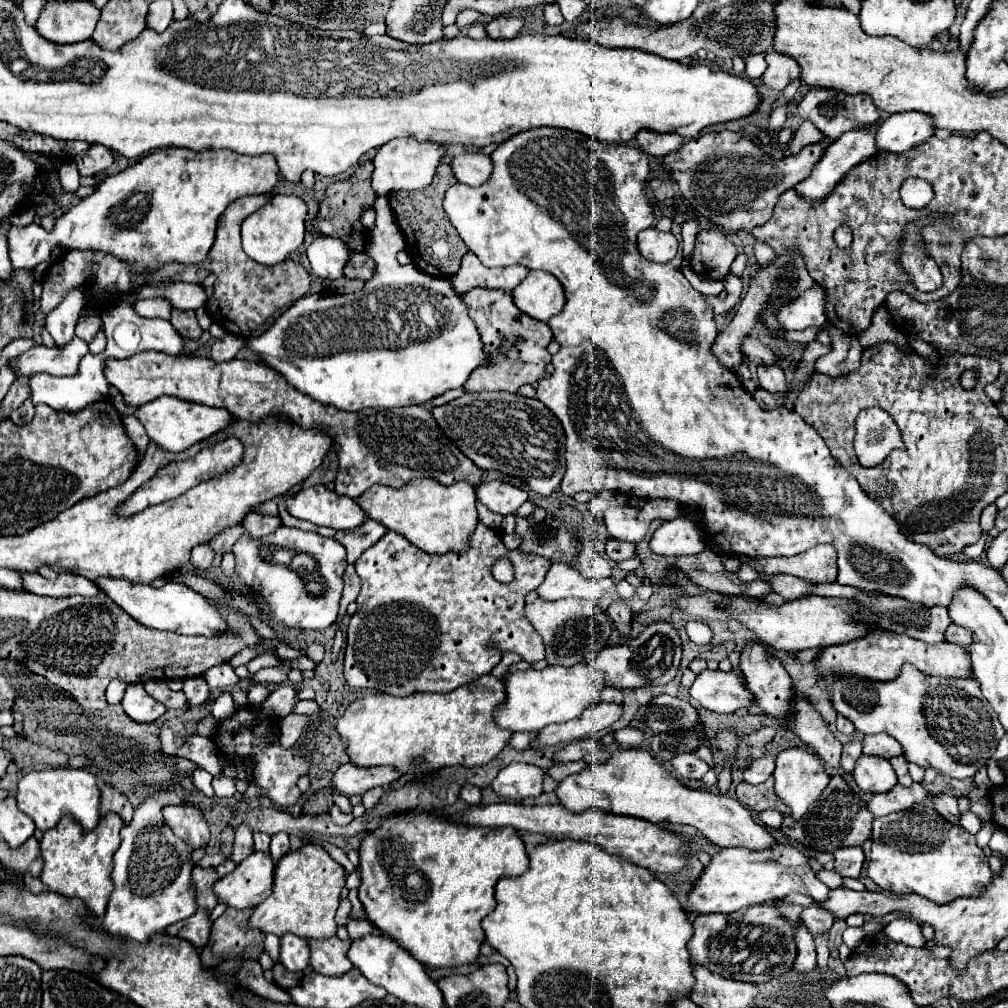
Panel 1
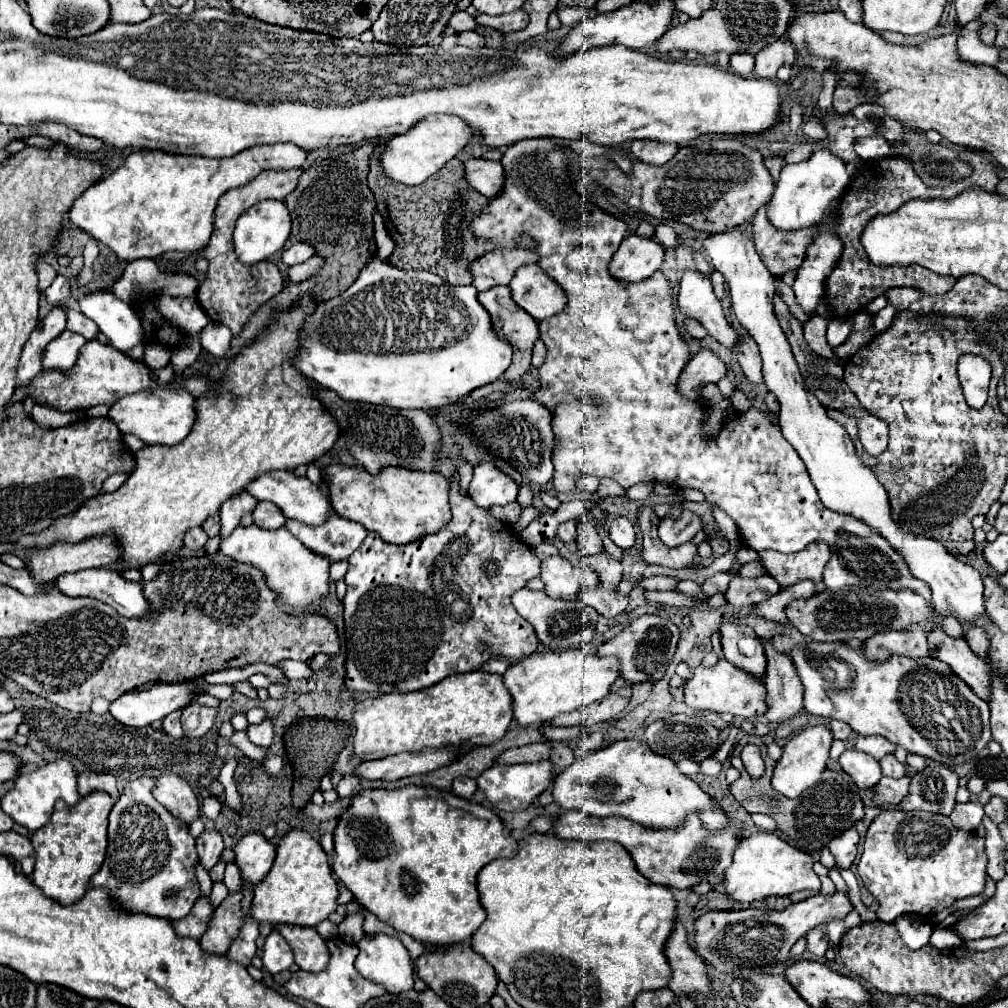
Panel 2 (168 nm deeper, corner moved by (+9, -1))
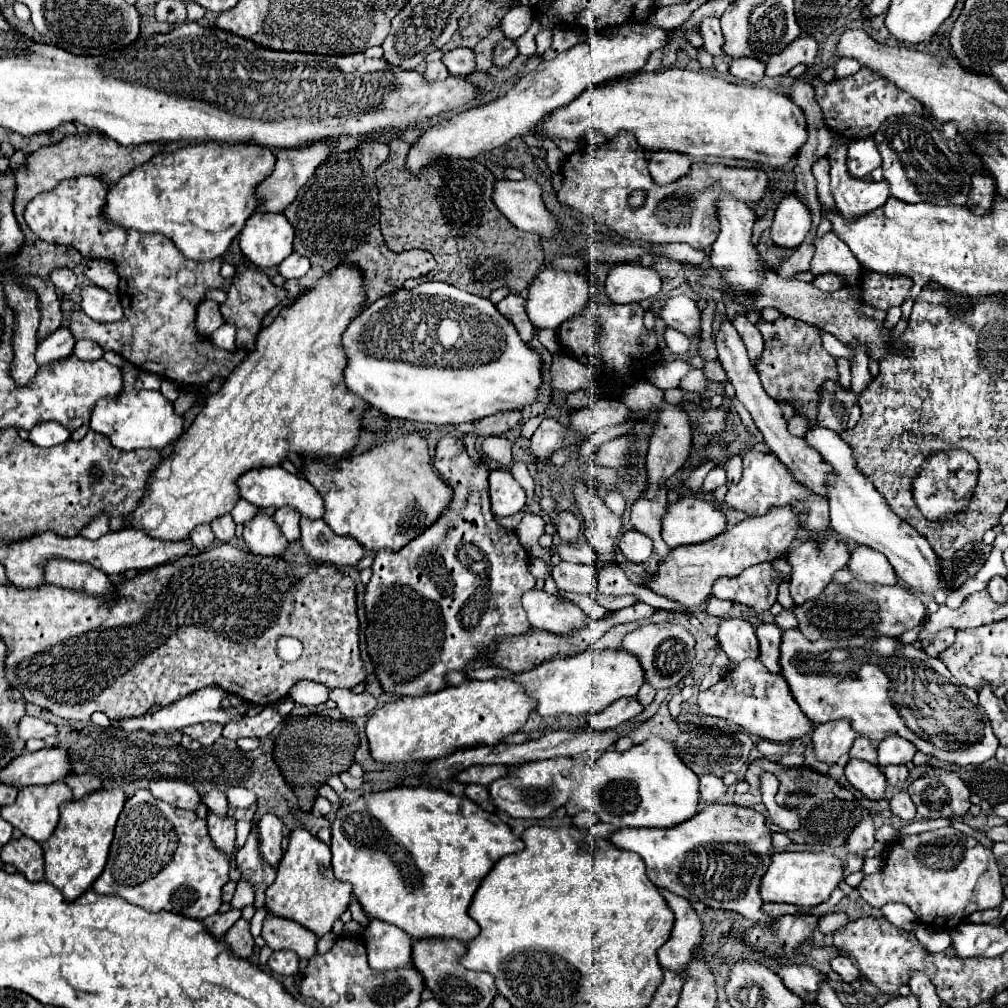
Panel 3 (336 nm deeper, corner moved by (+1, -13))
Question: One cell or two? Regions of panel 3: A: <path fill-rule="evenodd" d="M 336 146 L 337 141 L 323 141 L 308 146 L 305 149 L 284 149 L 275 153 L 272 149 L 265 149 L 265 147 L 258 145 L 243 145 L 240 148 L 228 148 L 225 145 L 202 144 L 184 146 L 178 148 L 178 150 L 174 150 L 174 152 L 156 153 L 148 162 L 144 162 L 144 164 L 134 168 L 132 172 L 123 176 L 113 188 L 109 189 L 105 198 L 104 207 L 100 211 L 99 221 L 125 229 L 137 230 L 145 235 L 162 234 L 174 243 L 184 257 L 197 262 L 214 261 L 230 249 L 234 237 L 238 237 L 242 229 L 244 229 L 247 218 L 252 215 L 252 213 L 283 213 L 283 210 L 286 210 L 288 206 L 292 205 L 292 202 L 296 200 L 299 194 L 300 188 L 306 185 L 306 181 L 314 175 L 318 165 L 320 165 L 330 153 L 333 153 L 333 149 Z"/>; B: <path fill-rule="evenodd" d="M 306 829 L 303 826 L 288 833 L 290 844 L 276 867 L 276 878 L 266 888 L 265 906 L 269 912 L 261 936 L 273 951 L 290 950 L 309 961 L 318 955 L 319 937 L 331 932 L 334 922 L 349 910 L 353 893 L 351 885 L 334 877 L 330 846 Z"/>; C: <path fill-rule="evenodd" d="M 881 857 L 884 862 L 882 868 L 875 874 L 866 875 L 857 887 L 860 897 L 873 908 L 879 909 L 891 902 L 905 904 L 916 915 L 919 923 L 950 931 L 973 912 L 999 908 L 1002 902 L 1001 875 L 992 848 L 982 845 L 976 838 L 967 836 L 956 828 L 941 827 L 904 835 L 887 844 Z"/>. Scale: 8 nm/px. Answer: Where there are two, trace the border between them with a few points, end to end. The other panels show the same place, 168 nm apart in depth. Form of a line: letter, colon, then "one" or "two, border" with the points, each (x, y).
A: two, border (276, 153), (273, 170), (253, 191), (257, 200), (253, 209), (254, 212)
B: two, border (268, 912), (288, 920), (297, 921), (319, 936)
C: one

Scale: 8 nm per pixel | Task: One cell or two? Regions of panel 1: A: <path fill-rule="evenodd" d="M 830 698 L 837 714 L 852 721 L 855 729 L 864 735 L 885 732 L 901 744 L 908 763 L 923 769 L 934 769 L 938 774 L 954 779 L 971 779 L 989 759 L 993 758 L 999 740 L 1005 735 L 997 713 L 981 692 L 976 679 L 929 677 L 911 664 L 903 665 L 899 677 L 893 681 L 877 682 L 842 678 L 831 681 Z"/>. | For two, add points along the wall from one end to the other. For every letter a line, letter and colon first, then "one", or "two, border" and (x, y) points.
A: one

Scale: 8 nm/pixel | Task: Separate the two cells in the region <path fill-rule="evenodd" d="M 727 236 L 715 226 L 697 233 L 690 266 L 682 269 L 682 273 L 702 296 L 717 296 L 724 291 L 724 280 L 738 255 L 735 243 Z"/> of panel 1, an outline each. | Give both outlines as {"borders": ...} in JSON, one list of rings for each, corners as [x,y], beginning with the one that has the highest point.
{"borders":[[[[715,226],[699,231],[690,255],[690,268],[714,281],[725,280],[738,255],[735,243],[731,243],[727,236]]],[[[690,266],[682,269],[682,273],[693,288],[698,291],[698,293],[702,293],[702,296],[717,296],[724,291],[724,280],[714,281],[714,279],[700,276],[700,274],[695,273]]]]}

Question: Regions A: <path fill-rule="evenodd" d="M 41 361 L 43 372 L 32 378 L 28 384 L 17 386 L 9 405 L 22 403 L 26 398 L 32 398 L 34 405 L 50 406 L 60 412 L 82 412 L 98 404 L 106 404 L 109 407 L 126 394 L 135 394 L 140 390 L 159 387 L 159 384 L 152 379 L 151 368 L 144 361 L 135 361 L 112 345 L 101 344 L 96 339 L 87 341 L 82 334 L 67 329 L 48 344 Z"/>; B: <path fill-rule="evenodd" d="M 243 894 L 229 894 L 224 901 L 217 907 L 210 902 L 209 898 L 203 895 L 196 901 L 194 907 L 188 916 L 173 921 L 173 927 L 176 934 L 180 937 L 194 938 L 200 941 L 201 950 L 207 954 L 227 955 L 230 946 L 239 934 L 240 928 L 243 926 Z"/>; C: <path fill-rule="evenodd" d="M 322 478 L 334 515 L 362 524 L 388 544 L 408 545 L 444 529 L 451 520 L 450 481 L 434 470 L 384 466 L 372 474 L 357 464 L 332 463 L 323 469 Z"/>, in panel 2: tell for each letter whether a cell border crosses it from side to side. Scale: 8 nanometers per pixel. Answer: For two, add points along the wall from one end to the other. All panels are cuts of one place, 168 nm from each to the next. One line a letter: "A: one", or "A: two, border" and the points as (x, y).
A: two, border (87, 341), (78, 350), (76, 361), (69, 370), (56, 368), (43, 370)
B: two, border (217, 907), (209, 923), (199, 939)
C: one

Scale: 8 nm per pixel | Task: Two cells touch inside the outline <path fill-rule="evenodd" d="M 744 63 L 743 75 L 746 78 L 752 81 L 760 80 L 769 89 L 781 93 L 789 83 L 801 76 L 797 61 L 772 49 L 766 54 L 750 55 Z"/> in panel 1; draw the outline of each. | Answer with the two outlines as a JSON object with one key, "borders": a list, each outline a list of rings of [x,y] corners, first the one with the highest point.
{"borders":[[[[771,49],[765,54],[765,60],[768,67],[760,81],[769,89],[782,93],[789,83],[800,79],[801,68],[791,57],[781,55]]],[[[765,54],[750,55],[749,57],[746,57],[744,63],[745,69],[743,75],[752,81],[760,80],[768,67],[765,60]]]]}

